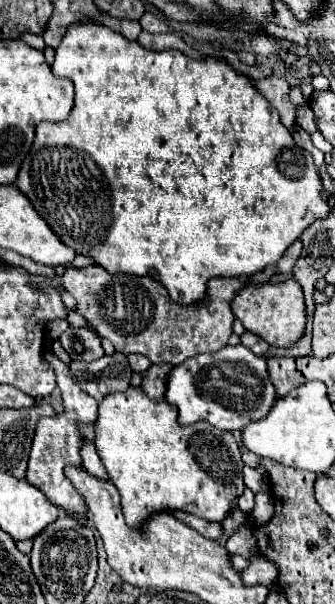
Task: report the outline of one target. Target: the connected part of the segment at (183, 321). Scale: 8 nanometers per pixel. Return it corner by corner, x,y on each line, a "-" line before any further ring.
104,267
64,269
62,285
74,295
78,313
108,339
116,351
142,353
152,363
178,365
198,353
216,353
228,345
236,321
230,301
240,291
242,281
236,277
212,277
206,297
194,305
178,305
170,299
166,287
150,275
110,275

